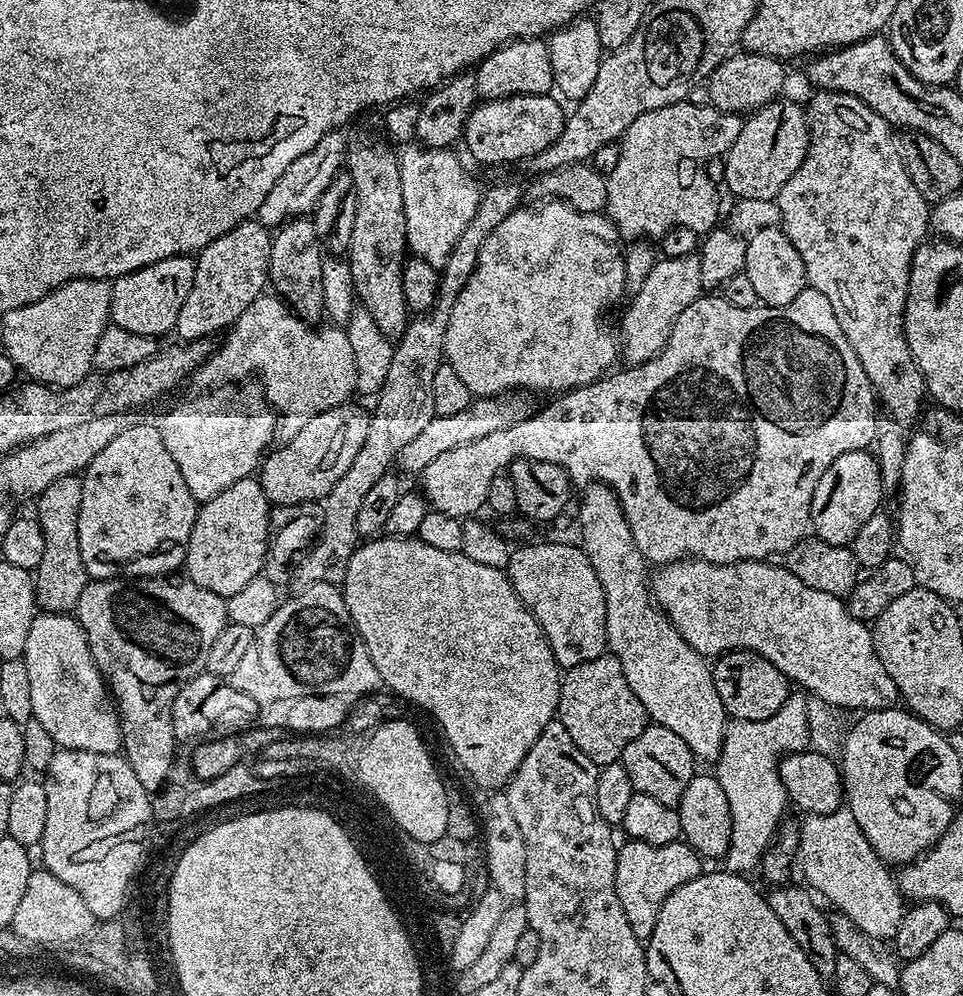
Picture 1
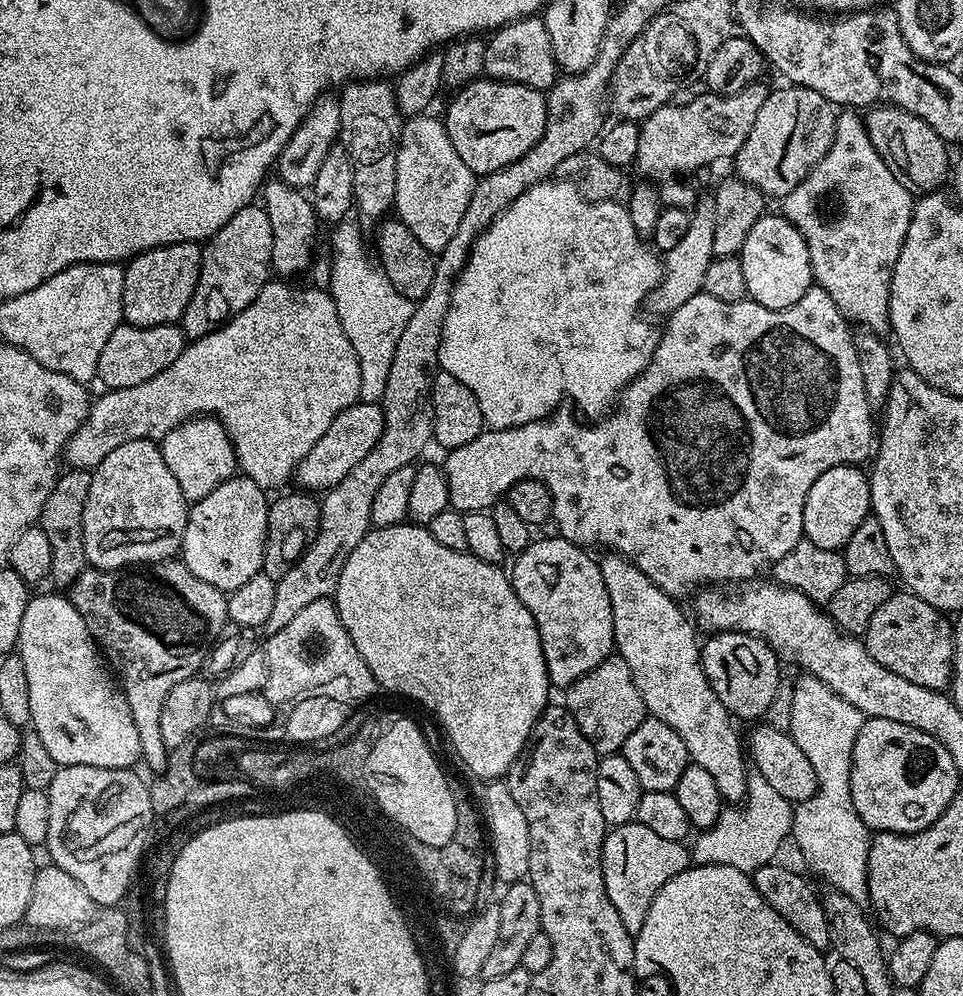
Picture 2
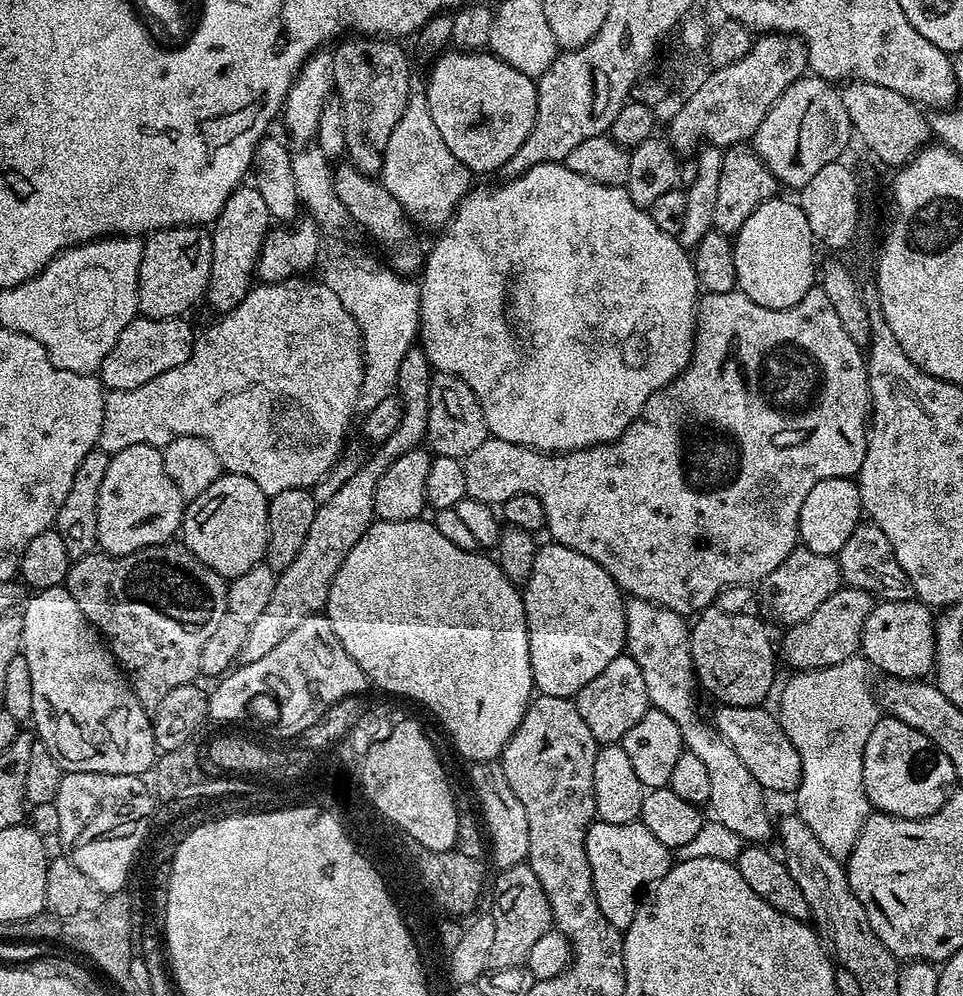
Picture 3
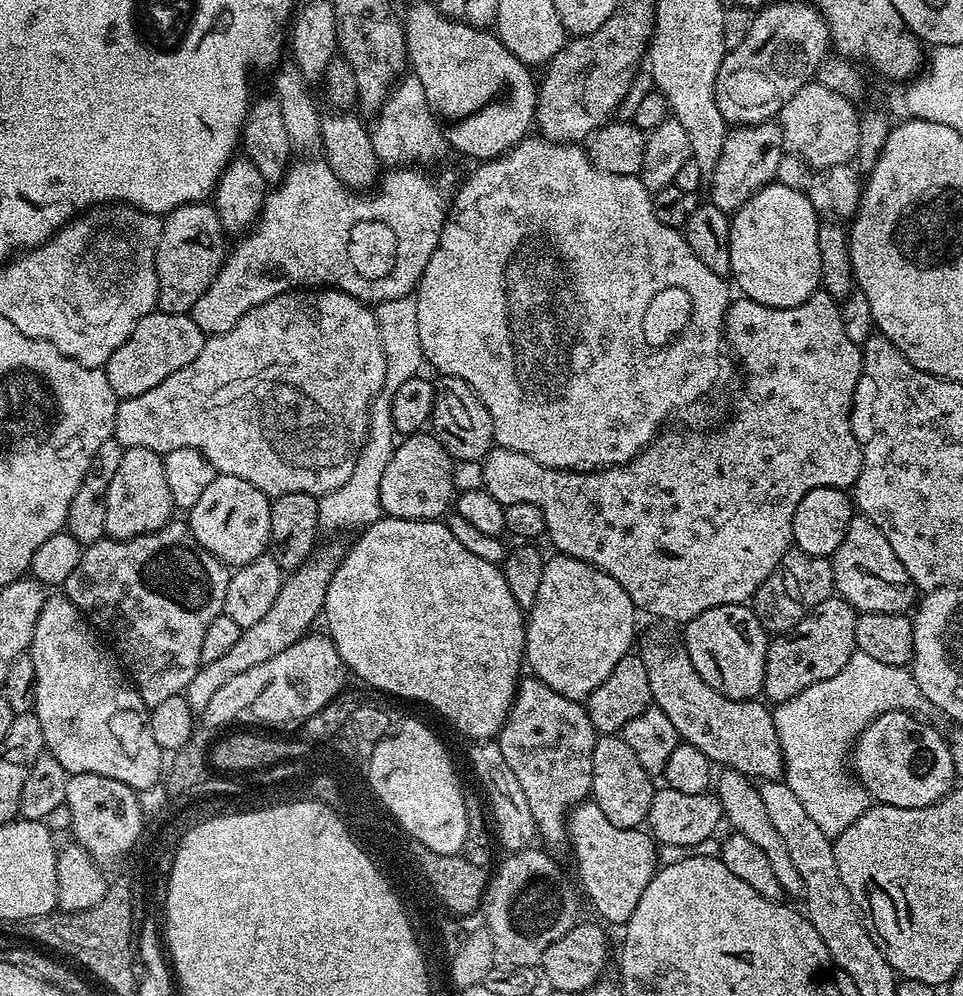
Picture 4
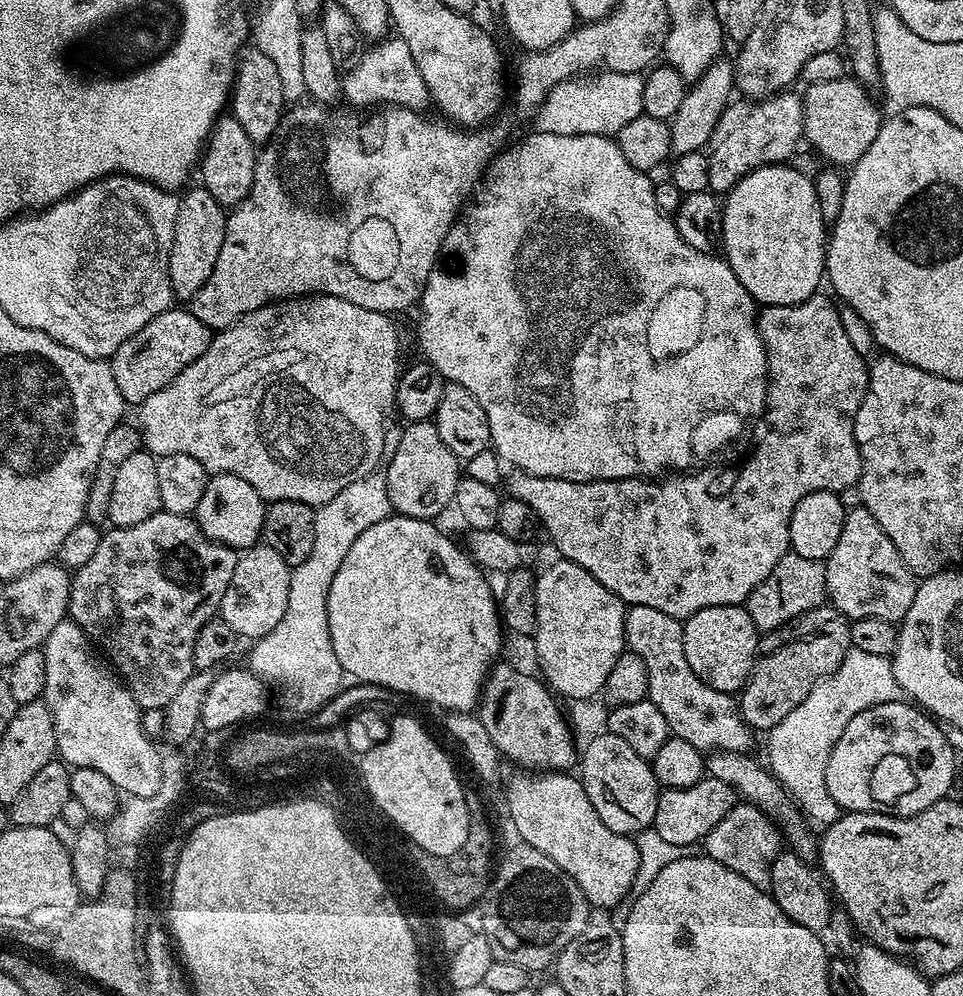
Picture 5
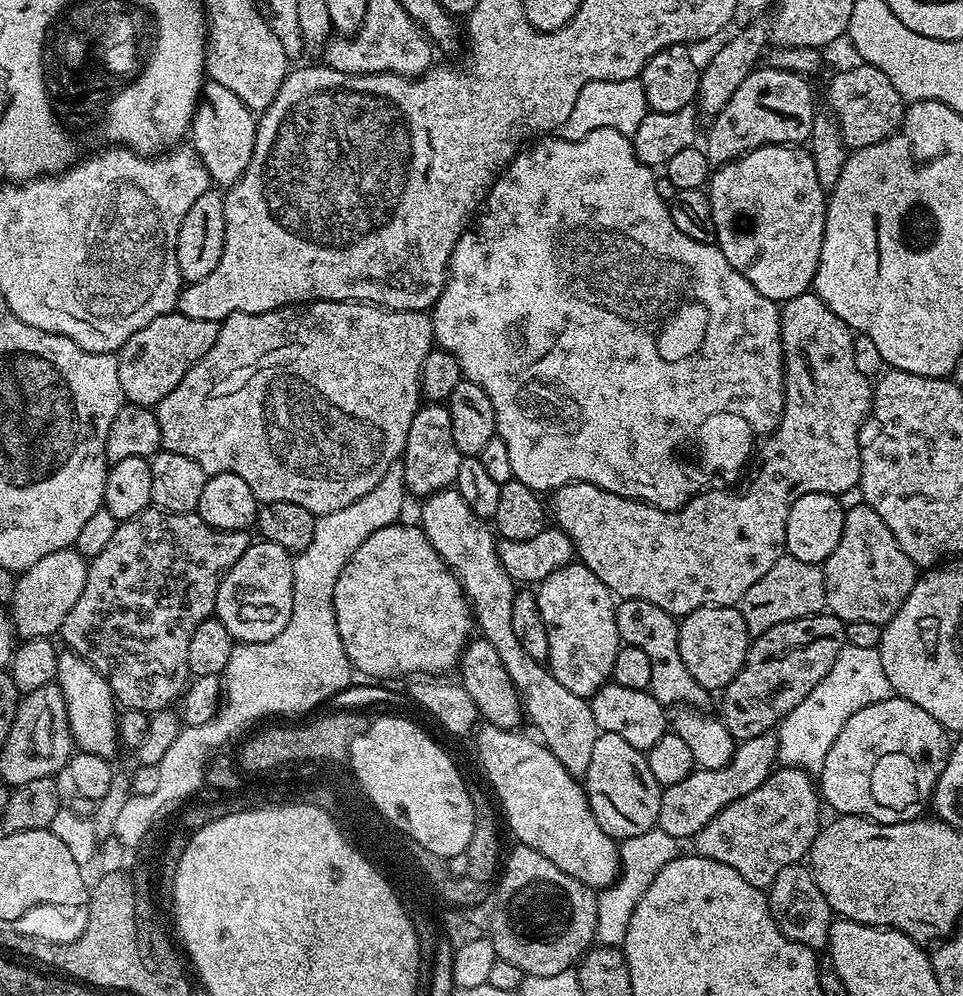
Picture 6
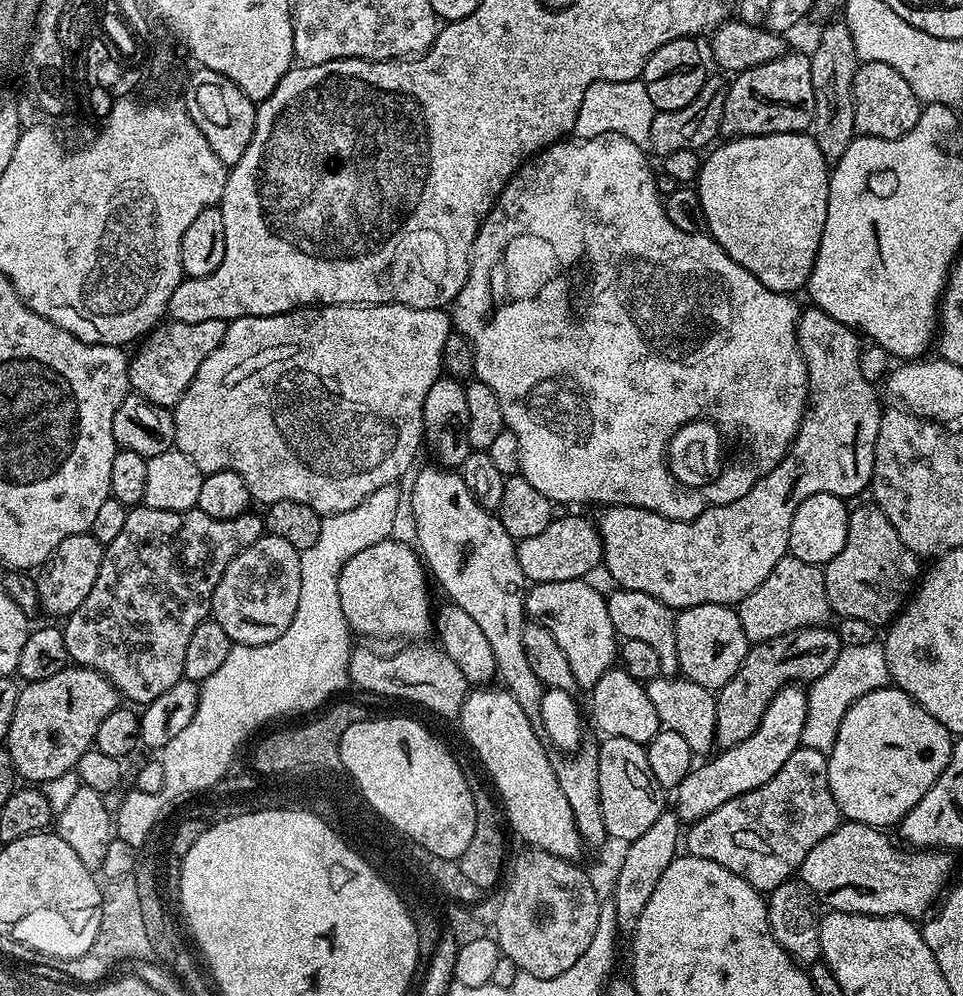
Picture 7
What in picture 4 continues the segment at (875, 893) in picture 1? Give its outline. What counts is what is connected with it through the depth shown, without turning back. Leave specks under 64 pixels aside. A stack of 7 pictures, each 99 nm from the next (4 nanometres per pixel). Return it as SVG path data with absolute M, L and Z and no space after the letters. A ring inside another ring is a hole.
M859 651L852 653L850 662L846 662L846 666L842 666L842 670L834 674L834 678L814 682L814 686L806 686L802 694L794 694L794 698L775 705L772 717L784 754L782 779L790 786L790 790L794 790L798 802L802 802L806 814L810 814L811 820L819 826L822 834L833 838L840 836L842 830L849 828L870 807L868 791L849 773L849 777L844 773L844 759L847 756L849 759L856 741L860 739L860 733L866 730L866 726L870 726L874 718L887 712L919 714L928 722L936 722L936 719L941 719L942 716L934 702L930 702L930 698L922 694L918 682L907 667L878 662L877 659L870 658L869 654Z

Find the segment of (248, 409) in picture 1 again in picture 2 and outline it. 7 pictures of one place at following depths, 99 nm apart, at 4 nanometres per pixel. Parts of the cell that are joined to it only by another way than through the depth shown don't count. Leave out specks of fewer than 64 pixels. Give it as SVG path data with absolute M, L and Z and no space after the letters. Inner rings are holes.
M198 416L179 424L164 435L159 445L162 458L166 458L166 466L170 466L170 474L178 478L178 486L182 486L182 494L189 502L206 498L210 490L229 480L238 468L236 451L232 449L228 432L219 420L211 416Z

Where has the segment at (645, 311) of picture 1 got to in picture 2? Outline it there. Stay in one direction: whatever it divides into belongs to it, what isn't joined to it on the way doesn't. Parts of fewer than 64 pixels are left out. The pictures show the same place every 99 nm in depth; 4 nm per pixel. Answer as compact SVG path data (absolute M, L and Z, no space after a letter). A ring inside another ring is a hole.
M701 195L691 209L692 217L690 226L686 226L686 234L678 241L674 250L663 253L662 263L664 266L664 277L660 279L660 285L654 291L648 293L647 307L652 307L656 312L671 314L704 290L706 282L706 269L714 258L714 210L716 209L715 199L711 195Z

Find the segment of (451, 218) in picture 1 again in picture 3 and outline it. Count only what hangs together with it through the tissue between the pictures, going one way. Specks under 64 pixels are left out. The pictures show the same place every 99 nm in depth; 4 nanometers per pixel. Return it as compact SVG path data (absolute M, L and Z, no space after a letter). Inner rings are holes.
M419 94L409 99L402 118L398 118L398 126L394 126L390 142L386 142L384 165L378 176L386 190L394 194L397 205L417 225L425 224L435 230L447 225L474 184L473 173L458 162L458 158L450 154L450 146L442 142L442 134L438 134L438 126L434 126L434 118L430 118L427 99Z

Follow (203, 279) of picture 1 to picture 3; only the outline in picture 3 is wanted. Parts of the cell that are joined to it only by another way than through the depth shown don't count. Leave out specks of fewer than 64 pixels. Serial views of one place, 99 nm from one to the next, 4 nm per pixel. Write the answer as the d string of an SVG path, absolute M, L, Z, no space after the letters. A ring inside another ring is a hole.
M241 186L226 198L226 206L222 206L219 216L211 225L214 258L210 266L210 282L206 293L206 304L216 314L227 314L237 308L242 298L254 287L256 264L260 261L260 251L264 239L268 236L274 221L270 210L266 210L266 202L262 194L258 194L255 186Z

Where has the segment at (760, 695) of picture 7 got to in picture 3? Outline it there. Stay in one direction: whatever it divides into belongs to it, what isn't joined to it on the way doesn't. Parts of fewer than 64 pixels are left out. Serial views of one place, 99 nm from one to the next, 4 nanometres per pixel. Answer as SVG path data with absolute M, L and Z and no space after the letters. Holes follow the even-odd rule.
M842 586L810 618L791 625L784 636L784 641L778 644L778 652L792 670L809 672L815 668L829 668L846 662L850 657L861 651L860 637L867 615L874 605L874 598L866 590L858 590Z

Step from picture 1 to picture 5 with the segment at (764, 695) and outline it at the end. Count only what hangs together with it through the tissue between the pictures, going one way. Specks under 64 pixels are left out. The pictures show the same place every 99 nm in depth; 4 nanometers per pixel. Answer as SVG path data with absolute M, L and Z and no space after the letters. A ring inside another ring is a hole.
M739 604L710 606L687 617L683 626L682 650L686 650L686 662L690 662L690 670L694 670L702 682L714 686L714 690L739 693L748 681L758 651L758 630L747 607Z

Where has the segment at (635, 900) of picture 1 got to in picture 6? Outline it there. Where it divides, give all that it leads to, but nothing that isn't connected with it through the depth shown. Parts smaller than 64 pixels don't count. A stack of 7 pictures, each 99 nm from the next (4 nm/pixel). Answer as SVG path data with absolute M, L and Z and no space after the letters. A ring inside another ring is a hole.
M490 723L483 727L474 736L476 752L484 767L483 779L490 788L492 783L491 791L494 796L496 791L503 823L506 828L508 823L516 840L538 850L558 869L590 889L603 890L615 884L621 872L620 849L617 841L598 826L583 783L569 774L543 742L536 738L531 740L524 730L499 728Z

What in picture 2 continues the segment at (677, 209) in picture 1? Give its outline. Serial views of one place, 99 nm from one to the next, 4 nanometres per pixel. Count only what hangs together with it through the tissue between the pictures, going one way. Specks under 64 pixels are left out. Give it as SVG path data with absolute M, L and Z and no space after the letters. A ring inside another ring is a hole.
M757 82L729 96L705 91L704 96L696 96L685 104L669 102L654 110L639 125L635 171L640 171L645 181L658 186L661 201L667 207L691 209L698 192L683 176L691 177L702 165L717 162L723 156L735 157L742 142L746 142L746 134L750 134L750 126L754 126L754 118L758 118L758 110L766 102L769 91L769 85Z

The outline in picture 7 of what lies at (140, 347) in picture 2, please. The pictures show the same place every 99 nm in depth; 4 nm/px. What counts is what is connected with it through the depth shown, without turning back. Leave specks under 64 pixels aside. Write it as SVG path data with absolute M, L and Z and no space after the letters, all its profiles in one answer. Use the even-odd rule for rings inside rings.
M172 320L161 323L148 333L143 343L139 345L141 348L136 353L131 353L128 361L129 389L135 395L146 398L158 406L169 410L175 409L182 394L186 394L190 382L194 382L194 374L198 374L198 366L202 366L202 362L206 362L206 358L214 354L227 329L228 325L223 320L210 322Z

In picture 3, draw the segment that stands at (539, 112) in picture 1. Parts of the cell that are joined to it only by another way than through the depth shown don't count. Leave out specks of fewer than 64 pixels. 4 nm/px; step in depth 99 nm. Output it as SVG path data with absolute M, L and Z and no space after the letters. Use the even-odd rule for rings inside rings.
M449 50L436 59L431 68L426 91L428 109L430 118L434 118L434 126L438 126L438 134L442 134L442 142L450 146L450 154L454 154L454 158L458 158L458 162L466 165L473 174L503 169L504 164L518 154L518 146L526 142L536 121L537 81L487 50Z

